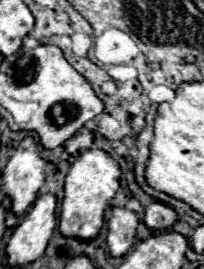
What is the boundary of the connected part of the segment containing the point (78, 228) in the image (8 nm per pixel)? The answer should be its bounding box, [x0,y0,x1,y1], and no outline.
[59,150,121,240]

